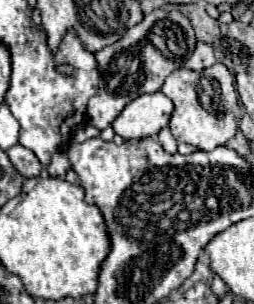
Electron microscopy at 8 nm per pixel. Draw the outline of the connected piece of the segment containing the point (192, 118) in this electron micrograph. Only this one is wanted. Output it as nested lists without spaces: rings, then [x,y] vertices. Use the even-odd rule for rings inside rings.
[[[214,63],[210,69],[200,71],[200,73],[188,71],[188,69],[178,69],[178,71],[170,73],[168,79],[164,81],[162,93],[166,97],[170,97],[174,103],[174,111],[170,115],[170,129],[172,129],[172,135],[178,143],[190,143],[190,145],[200,147],[204,151],[212,151],[218,145],[224,145],[230,137],[234,137],[234,133],[238,129],[238,119],[232,113],[230,101],[228,101],[228,95],[234,93],[234,75],[222,63]]]

